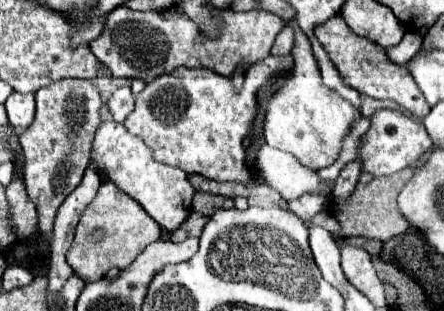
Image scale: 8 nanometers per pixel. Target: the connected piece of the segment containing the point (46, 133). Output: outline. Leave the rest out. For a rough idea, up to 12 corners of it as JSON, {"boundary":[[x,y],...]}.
{"boundary":[[91,80],[35,92],[19,136],[23,182],[51,238],[55,212],[91,164]]}

